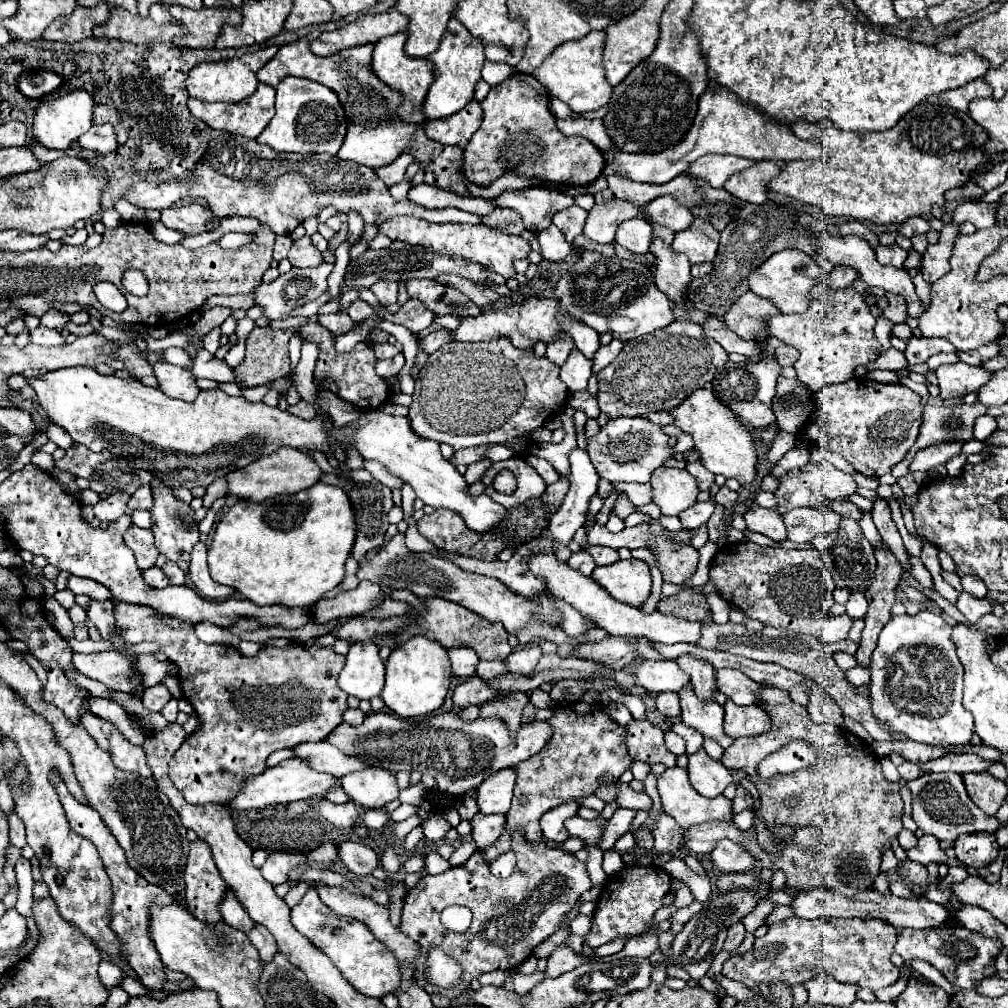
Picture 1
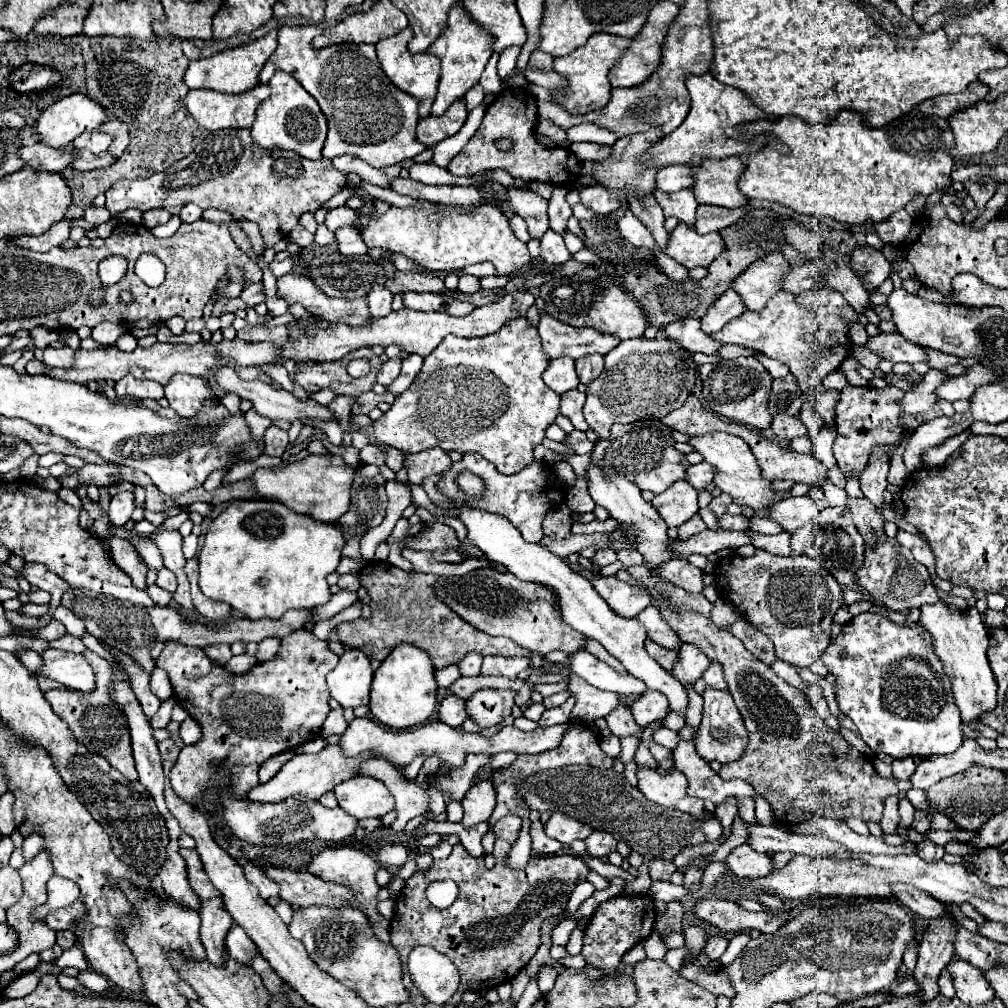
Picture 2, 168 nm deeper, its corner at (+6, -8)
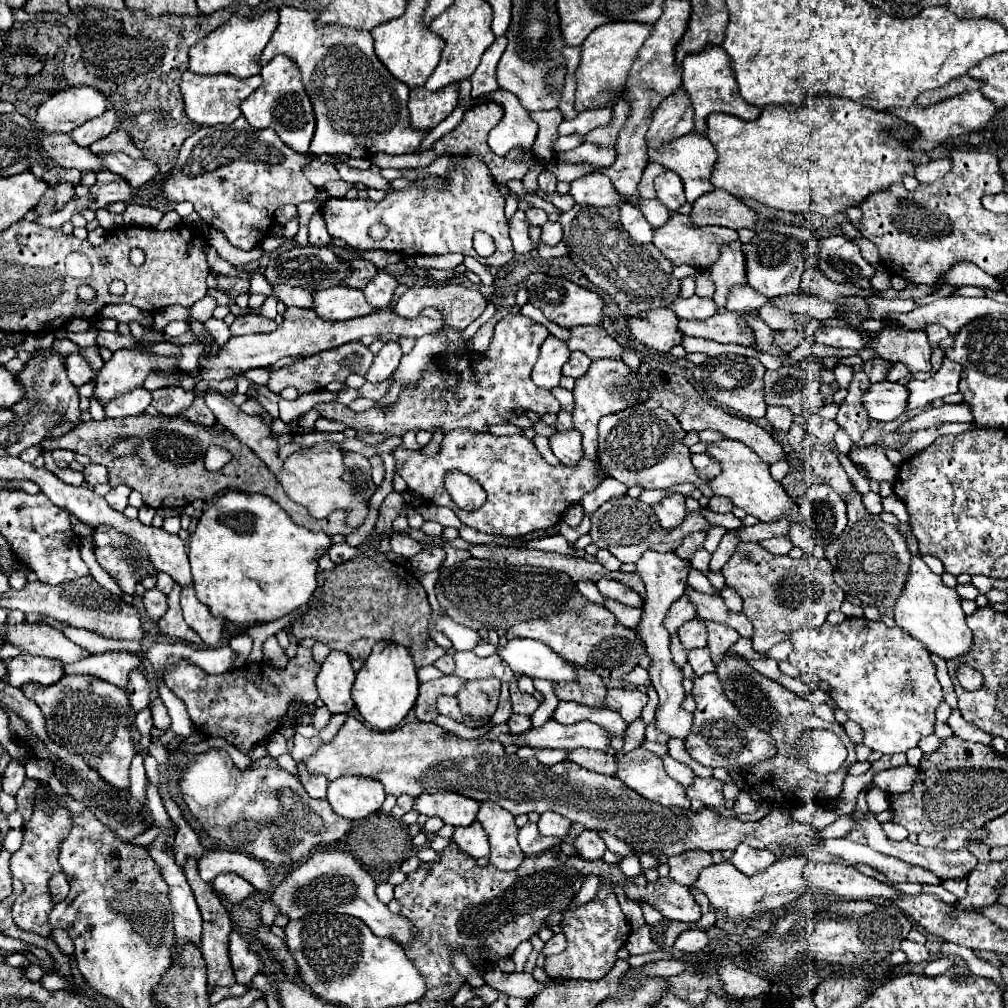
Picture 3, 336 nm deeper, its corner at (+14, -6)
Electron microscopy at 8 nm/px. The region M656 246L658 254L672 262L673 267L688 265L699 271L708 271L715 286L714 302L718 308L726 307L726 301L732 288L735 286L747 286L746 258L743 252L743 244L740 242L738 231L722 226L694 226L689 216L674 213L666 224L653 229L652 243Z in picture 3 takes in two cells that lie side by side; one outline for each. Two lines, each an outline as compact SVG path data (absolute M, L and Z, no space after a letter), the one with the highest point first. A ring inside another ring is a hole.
M674 213L669 217L666 224L659 228L653 229L652 243L656 246L658 254L666 257L672 262L673 267L680 265L688 265L699 271L707 271L712 263L716 263L720 257L721 247L731 242L739 240L738 231L733 228L725 228L722 226L694 226L689 216Z
M739 239L722 246L717 262L708 267L716 290L713 299L718 308L726 307L732 288L748 285L746 264L743 244Z

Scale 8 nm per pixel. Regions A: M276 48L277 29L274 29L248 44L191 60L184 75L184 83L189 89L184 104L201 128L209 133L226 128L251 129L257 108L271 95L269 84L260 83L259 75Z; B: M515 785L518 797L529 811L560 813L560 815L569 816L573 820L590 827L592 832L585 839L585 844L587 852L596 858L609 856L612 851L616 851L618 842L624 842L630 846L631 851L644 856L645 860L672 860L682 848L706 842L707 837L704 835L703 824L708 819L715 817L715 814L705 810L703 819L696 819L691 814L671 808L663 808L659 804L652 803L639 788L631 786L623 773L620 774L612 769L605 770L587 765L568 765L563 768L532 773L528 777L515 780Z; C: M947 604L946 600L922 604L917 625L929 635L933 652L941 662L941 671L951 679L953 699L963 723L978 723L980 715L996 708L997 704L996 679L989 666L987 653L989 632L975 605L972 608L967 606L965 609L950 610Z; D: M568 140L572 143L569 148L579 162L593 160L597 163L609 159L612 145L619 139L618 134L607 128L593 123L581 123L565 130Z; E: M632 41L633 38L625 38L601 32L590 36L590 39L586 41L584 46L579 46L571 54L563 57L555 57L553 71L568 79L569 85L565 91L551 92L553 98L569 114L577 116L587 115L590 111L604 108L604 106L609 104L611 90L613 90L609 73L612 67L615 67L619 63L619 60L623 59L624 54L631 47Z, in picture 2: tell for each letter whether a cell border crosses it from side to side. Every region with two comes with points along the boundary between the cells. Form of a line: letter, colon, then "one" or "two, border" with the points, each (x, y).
A: two, border (259, 83), (250, 89), (237, 93), (222, 92), (210, 87), (189, 89)
B: two, border (592, 831), (594, 829), (607, 831), (618, 841)
C: one
D: two, border (572, 143), (592, 141), (611, 146)
E: one

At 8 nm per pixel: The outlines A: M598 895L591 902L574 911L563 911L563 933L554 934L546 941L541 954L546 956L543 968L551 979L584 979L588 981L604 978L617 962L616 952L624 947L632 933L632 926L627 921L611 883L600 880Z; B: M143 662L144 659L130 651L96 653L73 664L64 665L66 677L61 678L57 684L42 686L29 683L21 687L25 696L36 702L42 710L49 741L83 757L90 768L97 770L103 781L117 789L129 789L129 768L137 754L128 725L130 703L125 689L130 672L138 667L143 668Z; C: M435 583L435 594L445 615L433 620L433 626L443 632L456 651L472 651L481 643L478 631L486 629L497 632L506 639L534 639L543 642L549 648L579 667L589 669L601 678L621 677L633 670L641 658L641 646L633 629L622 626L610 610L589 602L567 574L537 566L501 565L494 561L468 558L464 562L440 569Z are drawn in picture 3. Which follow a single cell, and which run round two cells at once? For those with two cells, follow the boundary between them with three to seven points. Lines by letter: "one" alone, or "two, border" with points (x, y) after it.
A: two, border (564, 933), (566, 939), (565, 947), (559, 953), (546, 957)
B: two, border (66, 675), (71, 673), (87, 673), (124, 689)
C: two, border (445, 615), (447, 614), (461, 625), (477, 631)

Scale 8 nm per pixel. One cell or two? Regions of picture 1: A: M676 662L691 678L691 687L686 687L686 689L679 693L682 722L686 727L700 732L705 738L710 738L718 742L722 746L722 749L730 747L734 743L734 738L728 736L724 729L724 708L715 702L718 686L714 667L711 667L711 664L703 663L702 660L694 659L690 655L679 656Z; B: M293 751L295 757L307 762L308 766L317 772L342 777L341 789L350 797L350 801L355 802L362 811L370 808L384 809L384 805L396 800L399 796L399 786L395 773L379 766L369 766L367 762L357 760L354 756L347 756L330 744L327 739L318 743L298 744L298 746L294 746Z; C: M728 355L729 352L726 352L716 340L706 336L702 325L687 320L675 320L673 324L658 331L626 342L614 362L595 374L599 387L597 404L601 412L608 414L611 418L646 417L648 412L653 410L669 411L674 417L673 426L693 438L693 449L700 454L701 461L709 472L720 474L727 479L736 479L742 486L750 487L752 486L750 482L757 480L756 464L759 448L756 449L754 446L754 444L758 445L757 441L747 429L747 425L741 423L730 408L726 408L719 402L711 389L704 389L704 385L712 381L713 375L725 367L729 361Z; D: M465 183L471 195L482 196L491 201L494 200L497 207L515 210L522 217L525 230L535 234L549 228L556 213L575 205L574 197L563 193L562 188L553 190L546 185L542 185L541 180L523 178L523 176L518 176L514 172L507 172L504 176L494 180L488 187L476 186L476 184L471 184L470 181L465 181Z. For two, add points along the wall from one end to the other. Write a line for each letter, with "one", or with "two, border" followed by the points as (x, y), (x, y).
A: two, border (692, 686), (693, 693), (702, 702), (714, 701)
B: two, border (369, 766), (346, 773), (342, 777)
C: two, border (703, 388), (692, 391), (672, 409), (668, 410)
D: two, border (541, 185), (532, 184), (521, 189), (503, 191), (493, 199)

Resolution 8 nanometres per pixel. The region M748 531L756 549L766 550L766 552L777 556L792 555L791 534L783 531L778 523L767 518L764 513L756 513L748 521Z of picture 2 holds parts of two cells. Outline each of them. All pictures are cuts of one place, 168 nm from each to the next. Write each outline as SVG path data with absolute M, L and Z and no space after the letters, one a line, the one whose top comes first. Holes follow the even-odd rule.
M756 513L756 515L748 521L748 531L759 532L764 535L776 535L779 534L782 529L778 523L767 518L764 513Z
M781 531L776 535L764 535L759 532L750 532L752 544L756 549L766 550L770 554L777 556L790 556L792 555L790 538L791 534L786 531Z

